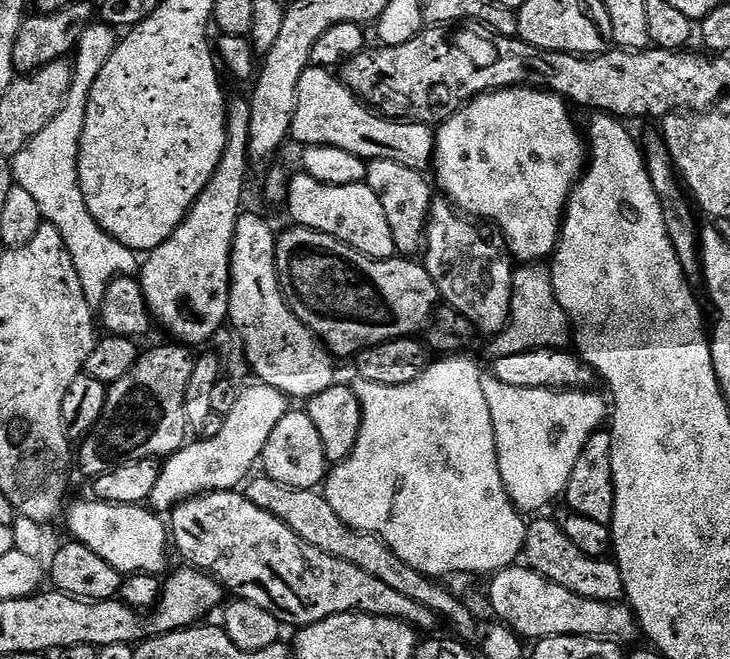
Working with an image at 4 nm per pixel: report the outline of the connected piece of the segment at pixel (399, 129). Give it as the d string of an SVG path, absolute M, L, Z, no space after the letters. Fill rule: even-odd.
M308 67L298 78L298 110L294 110L294 122L292 123L293 141L297 140L300 146L334 146L338 150L350 150L350 154L360 156L364 161L389 160L390 162L402 162L402 166L410 166L421 170L427 169L433 163L436 151L436 137L433 129L427 124L405 124L398 120L390 120L369 108L361 102L355 94L327 68Z

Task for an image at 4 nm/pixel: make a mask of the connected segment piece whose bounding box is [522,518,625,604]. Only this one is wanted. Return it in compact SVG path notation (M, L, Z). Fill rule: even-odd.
M544 518L533 519L536 521L533 524L531 521L527 525L528 533L524 539L524 550L522 553L527 567L533 568L535 572L542 574L547 580L554 582L558 586L566 586L566 590L570 590L582 598L594 598L598 602L610 602L611 604L625 599L622 574L620 573L620 567L615 562L608 558L582 554L582 550L578 550L578 546L574 546L574 542L570 542L570 538L566 538L566 534L562 534L562 530L556 525L555 519L540 519Z

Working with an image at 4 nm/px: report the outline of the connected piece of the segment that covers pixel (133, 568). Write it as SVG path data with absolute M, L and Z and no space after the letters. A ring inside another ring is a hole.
M89 498L80 500L67 507L66 522L71 536L77 543L84 544L94 550L100 558L114 566L121 575L132 575L138 572L148 572L161 575L168 564L166 542L169 543L167 525L157 513L141 505L110 504Z

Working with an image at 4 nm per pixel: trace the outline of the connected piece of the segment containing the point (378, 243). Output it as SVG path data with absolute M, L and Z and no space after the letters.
M300 170L293 180L291 177L287 181L287 186L286 209L292 215L293 225L330 234L330 238L338 238L338 242L375 260L390 260L397 255L394 234L390 234L390 222L386 222L386 210L367 182L334 186L318 182L318 178L310 178L310 174Z

